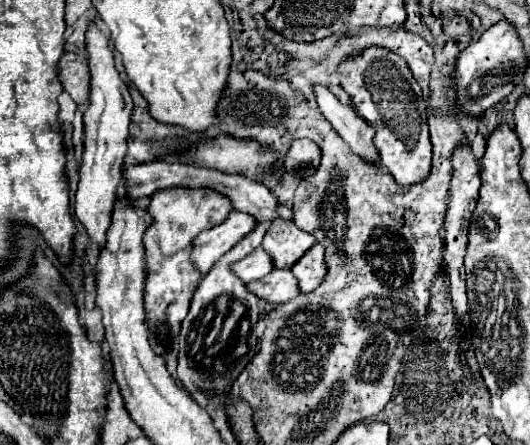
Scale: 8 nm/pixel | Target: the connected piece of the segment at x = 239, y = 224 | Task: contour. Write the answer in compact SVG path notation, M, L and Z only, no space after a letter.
M232 210L222 224L210 230L204 230L196 238L190 252L190 260L198 266L202 276L208 274L208 270L216 264L216 260L222 254L226 254L230 248L234 248L242 238L246 238L246 234L250 234L254 226L256 226L254 216Z

